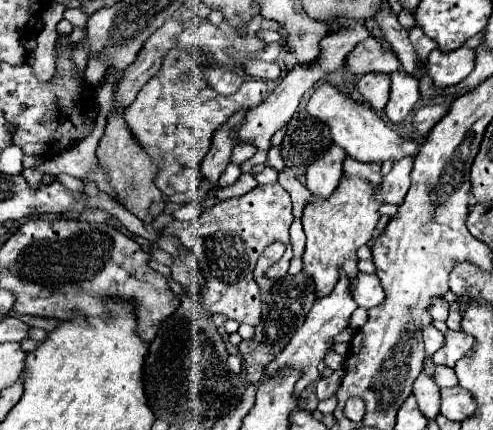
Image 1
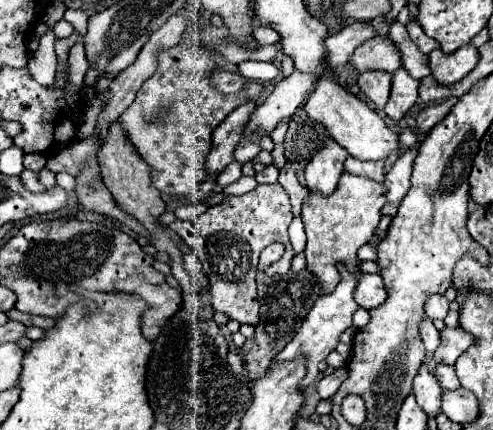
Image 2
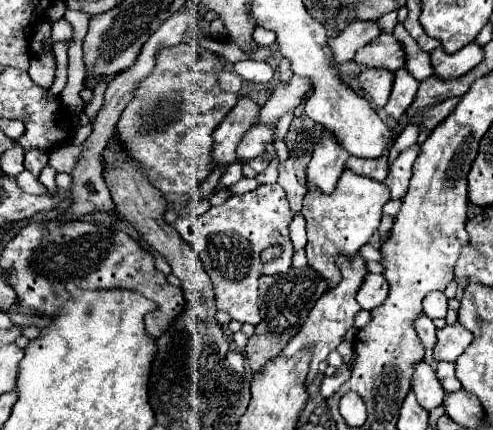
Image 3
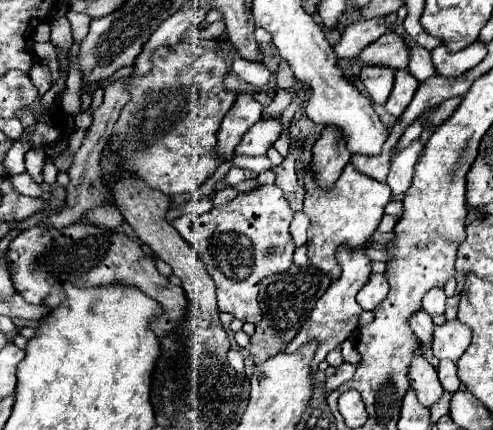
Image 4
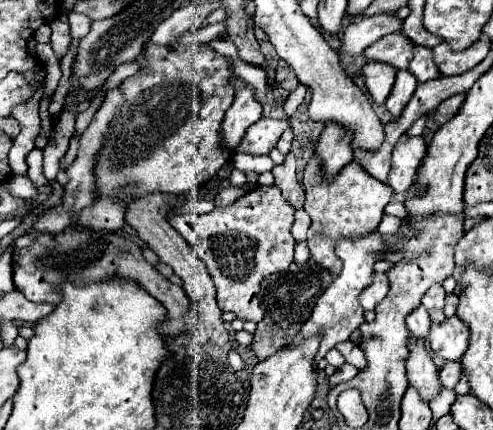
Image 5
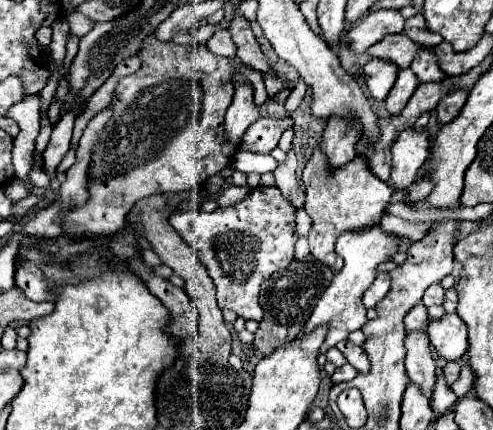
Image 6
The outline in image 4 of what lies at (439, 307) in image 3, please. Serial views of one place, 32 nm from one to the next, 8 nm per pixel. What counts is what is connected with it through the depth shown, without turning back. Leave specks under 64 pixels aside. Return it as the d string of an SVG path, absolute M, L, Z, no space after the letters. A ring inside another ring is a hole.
M432 288L430 292L426 292L426 296L422 298L422 306L428 314L442 314L444 312L444 304L446 304L446 294L444 288Z

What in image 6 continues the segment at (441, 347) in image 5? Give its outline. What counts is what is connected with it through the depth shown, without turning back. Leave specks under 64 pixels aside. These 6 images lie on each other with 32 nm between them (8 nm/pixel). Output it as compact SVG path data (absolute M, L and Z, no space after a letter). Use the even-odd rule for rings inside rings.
M444 314L438 320L430 320L428 334L438 356L446 360L458 360L468 350L466 324L456 314Z

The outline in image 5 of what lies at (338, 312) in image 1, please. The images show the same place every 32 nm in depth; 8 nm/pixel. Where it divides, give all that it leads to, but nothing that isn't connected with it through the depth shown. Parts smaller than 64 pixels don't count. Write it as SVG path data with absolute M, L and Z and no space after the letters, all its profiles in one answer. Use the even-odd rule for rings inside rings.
M374 230L374 232L370 232L370 234L364 234L364 236L360 236L360 238L352 238L352 240L350 240L350 238L342 238L342 240L338 240L338 242L336 242L336 256L342 258L344 268L342 268L342 272L340 272L338 276L334 276L332 284L330 284L330 286L326 288L326 292L318 298L318 302L316 302L316 306L314 306L314 310L312 310L312 316L306 320L306 324L302 326L300 334L294 338L292 344L298 344L300 340L304 340L304 338L308 338L308 336L314 336L316 332L322 330L322 344L320 344L320 350L318 350L318 354L316 354L316 360L320 360L320 358L324 358L326 352L328 352L330 348L334 348L338 342L348 340L348 336L350 336L356 328L360 328L362 322L364 322L364 312L366 312L366 310L362 308L358 296L360 296L360 292L372 282L372 278L374 278L374 264L376 264L378 260L382 260L382 254L384 254L384 252L390 252L390 246L382 240L382 236L380 236L378 230Z

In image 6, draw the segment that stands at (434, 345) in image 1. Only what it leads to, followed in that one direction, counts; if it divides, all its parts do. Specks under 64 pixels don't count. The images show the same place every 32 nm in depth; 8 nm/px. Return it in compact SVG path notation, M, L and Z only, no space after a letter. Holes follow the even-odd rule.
M416 304L406 316L404 316L404 326L406 330L420 330L428 324L428 312L424 304Z

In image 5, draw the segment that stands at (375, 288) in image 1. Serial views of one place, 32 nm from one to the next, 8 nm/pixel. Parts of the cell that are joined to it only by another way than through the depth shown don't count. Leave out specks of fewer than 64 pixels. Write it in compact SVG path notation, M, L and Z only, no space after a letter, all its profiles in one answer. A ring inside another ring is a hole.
M376 274L372 284L360 294L360 304L366 308L366 310L374 310L374 306L384 300L384 296L388 294L388 288L390 288L390 282L388 282L388 276L386 274Z

